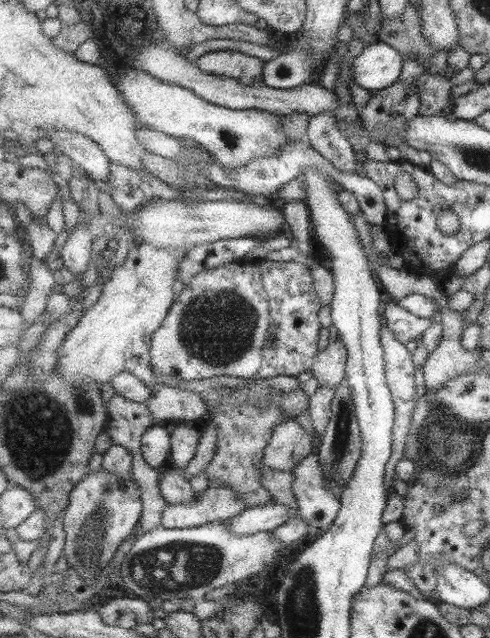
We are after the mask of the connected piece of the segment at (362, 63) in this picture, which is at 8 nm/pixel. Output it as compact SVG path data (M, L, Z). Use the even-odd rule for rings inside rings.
M380 40L376 44L368 44L365 47L364 52L354 58L352 72L354 72L356 81L359 84L373 92L376 92L393 86L399 78L401 78L406 59L407 58L405 58L404 54L397 50L397 48L393 48L393 46Z

